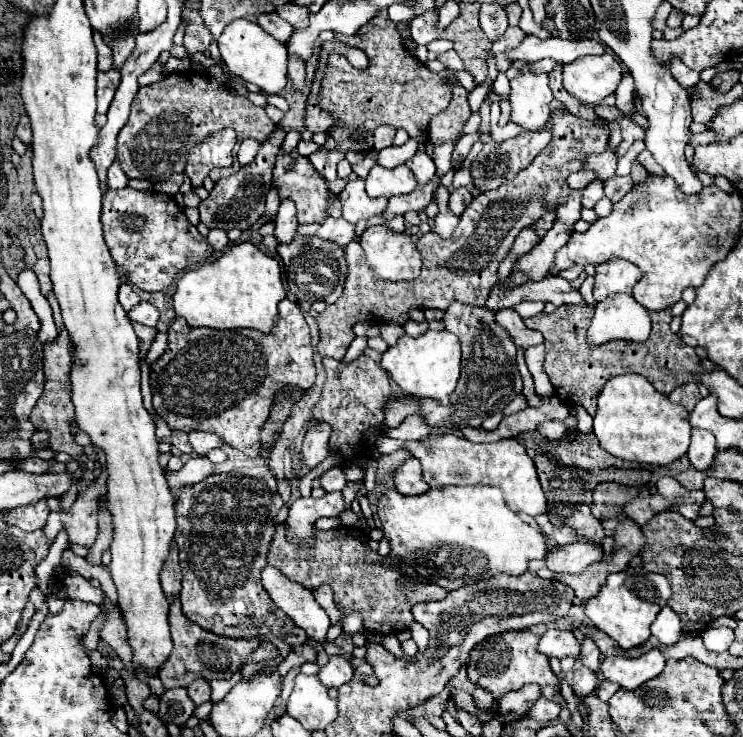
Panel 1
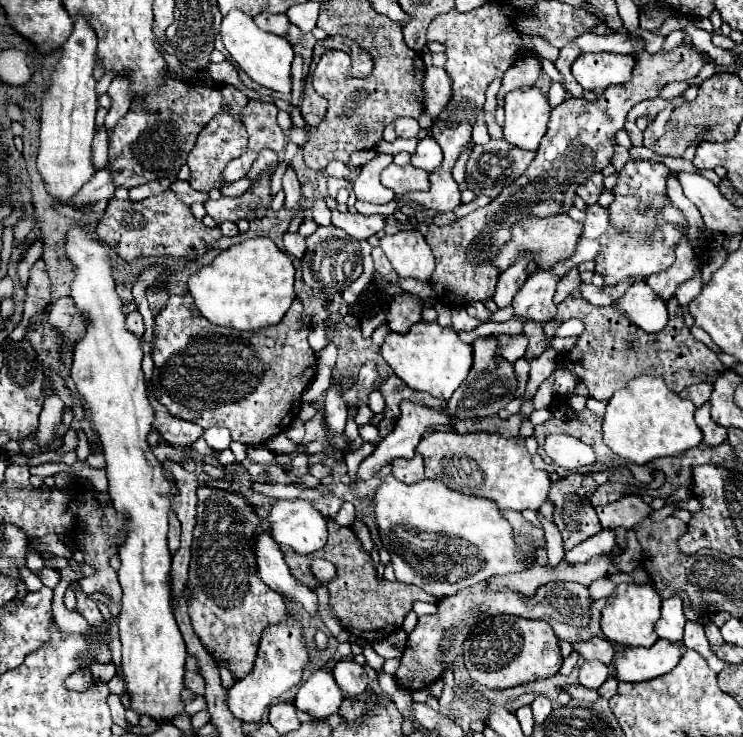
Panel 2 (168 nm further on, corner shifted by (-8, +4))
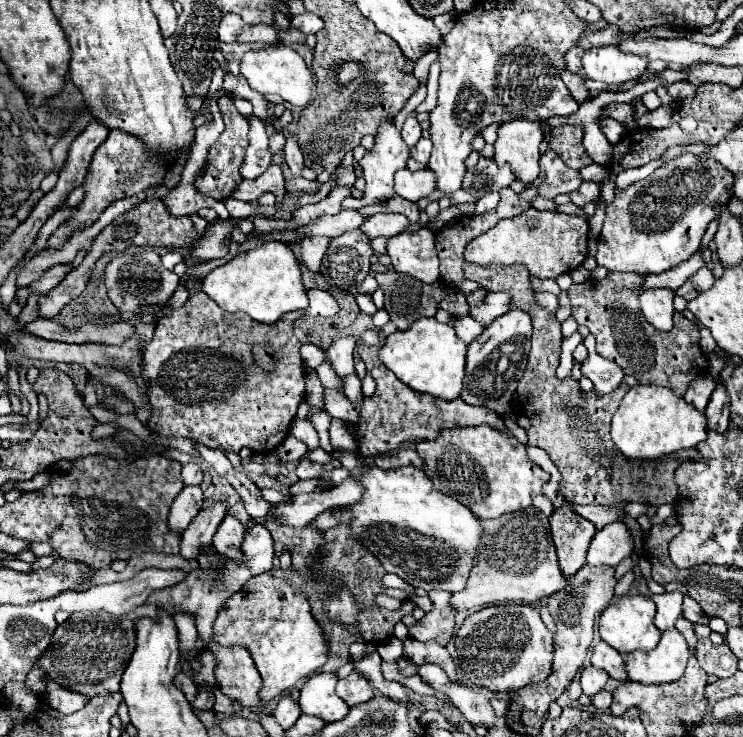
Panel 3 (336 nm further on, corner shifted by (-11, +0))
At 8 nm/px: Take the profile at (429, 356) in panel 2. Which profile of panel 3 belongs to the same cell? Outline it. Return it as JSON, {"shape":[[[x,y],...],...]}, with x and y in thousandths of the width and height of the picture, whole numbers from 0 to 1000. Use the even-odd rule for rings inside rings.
{"shape":[[[564,431],[550,448],[521,456],[510,475],[513,491],[559,532],[575,532],[594,543],[612,543],[623,529],[629,467],[615,459],[612,448],[585,431]]]}

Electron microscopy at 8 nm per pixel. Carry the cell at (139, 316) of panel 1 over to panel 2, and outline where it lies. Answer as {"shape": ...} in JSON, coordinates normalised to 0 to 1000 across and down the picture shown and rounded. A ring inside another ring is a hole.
{"shape":[[[178,423],[172,431],[170,431],[170,440],[175,445],[175,450],[183,450],[183,456],[191,456],[194,453],[194,437],[191,437],[191,429],[188,423]]]}

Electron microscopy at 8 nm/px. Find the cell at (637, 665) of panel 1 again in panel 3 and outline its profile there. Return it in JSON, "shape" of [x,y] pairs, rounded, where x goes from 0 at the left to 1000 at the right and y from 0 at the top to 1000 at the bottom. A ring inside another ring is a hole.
{"shape":[[[895,858],[887,877],[876,885],[849,885],[841,890],[844,917],[860,928],[895,928],[919,917],[927,893],[922,866],[911,858]]]}

